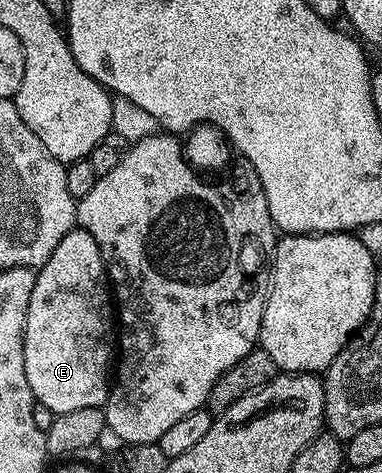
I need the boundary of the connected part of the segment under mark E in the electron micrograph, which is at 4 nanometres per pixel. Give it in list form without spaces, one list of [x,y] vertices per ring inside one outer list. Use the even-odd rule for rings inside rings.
[[[85,230],[65,233],[65,237],[61,237],[61,245],[53,249],[53,257],[49,257],[49,261],[45,261],[45,265],[36,272],[29,313],[26,314],[23,356],[26,380],[29,381],[29,389],[35,394],[35,401],[46,405],[55,416],[69,413],[72,409],[103,407],[107,396],[111,394],[109,376],[113,371],[116,351],[117,323],[113,318],[113,295],[109,290],[101,249]]]

